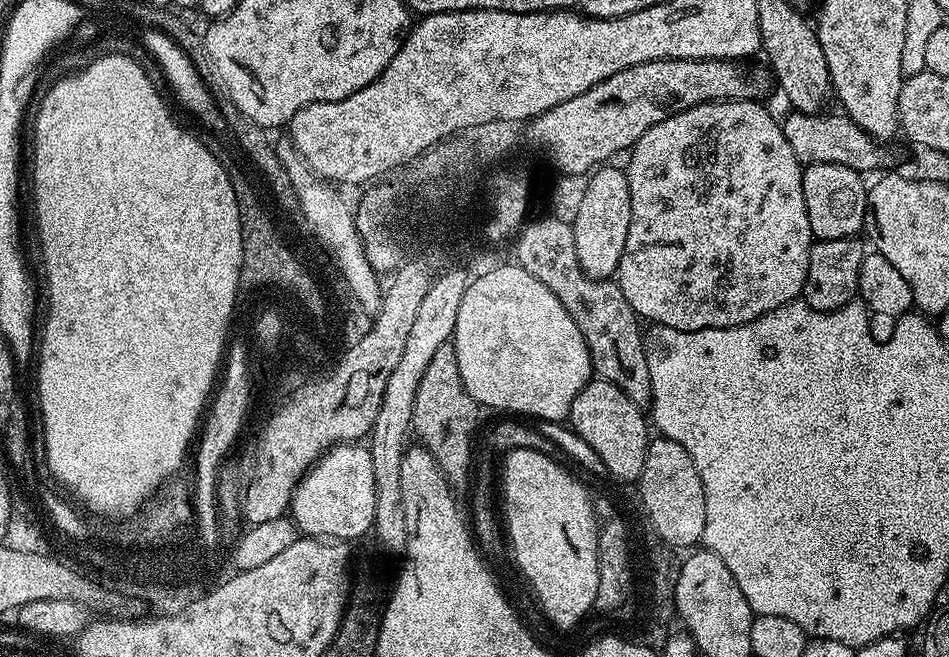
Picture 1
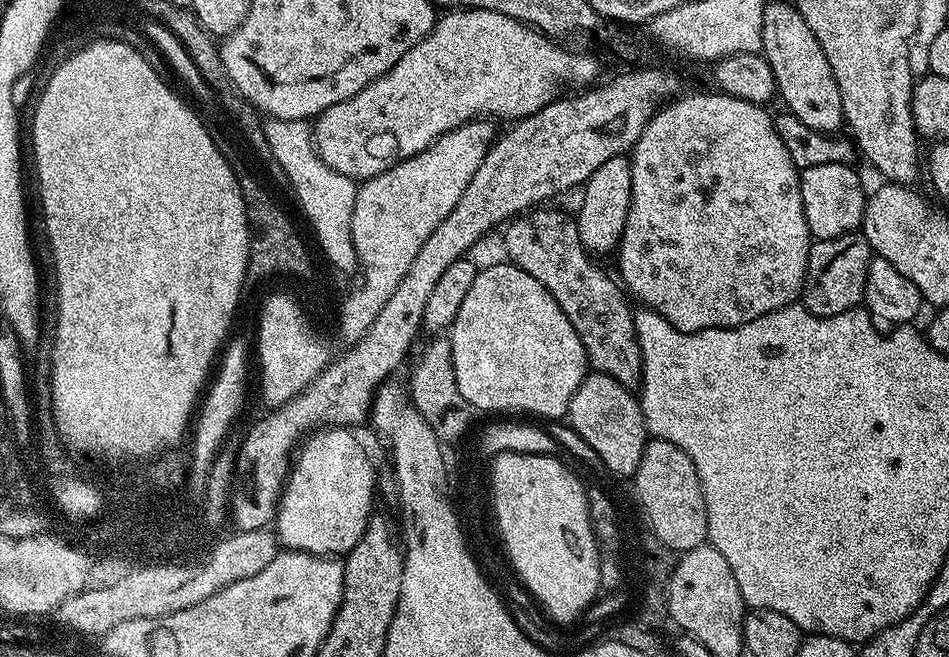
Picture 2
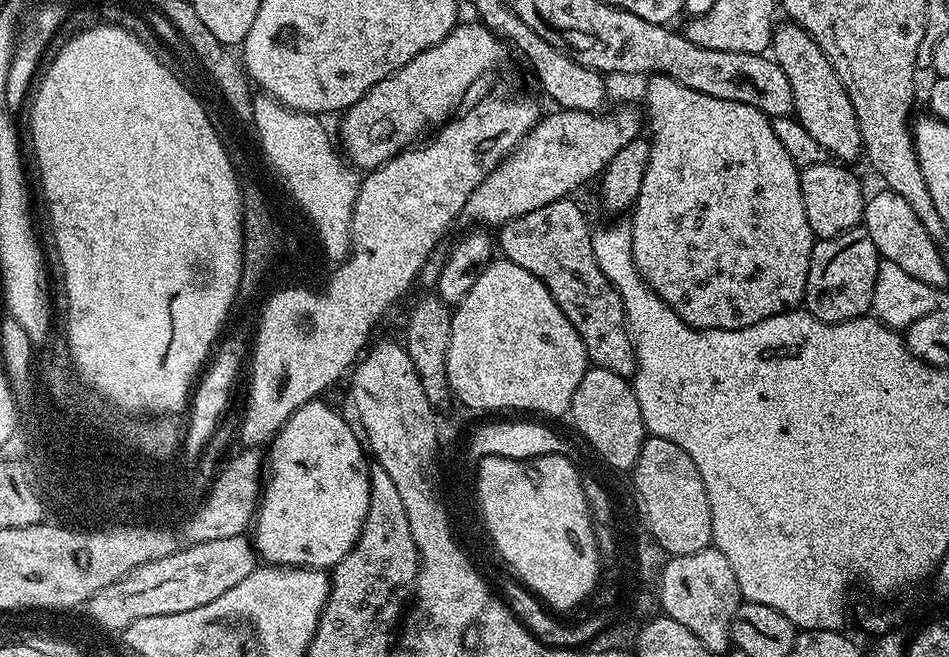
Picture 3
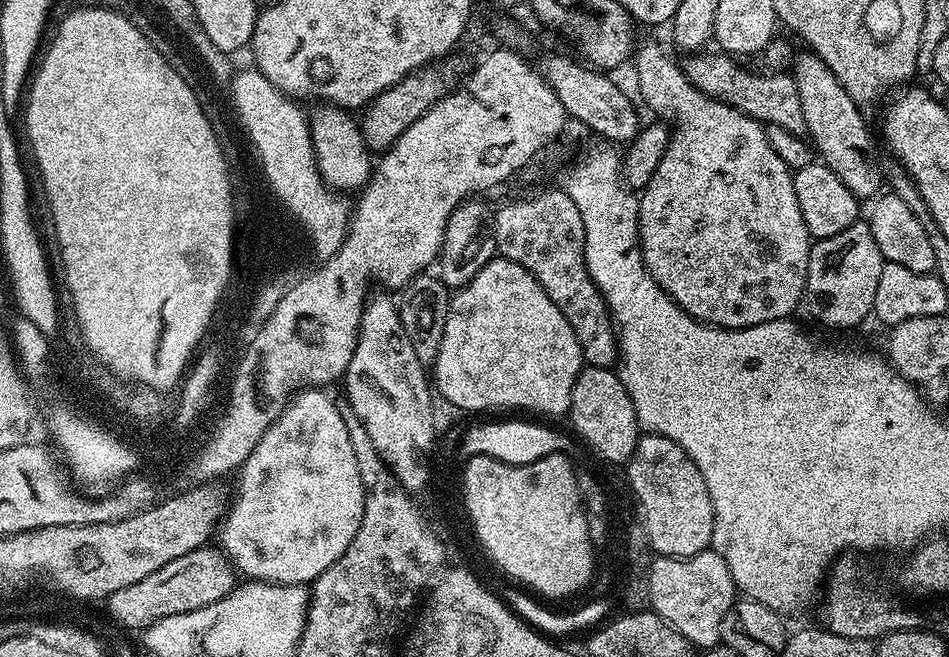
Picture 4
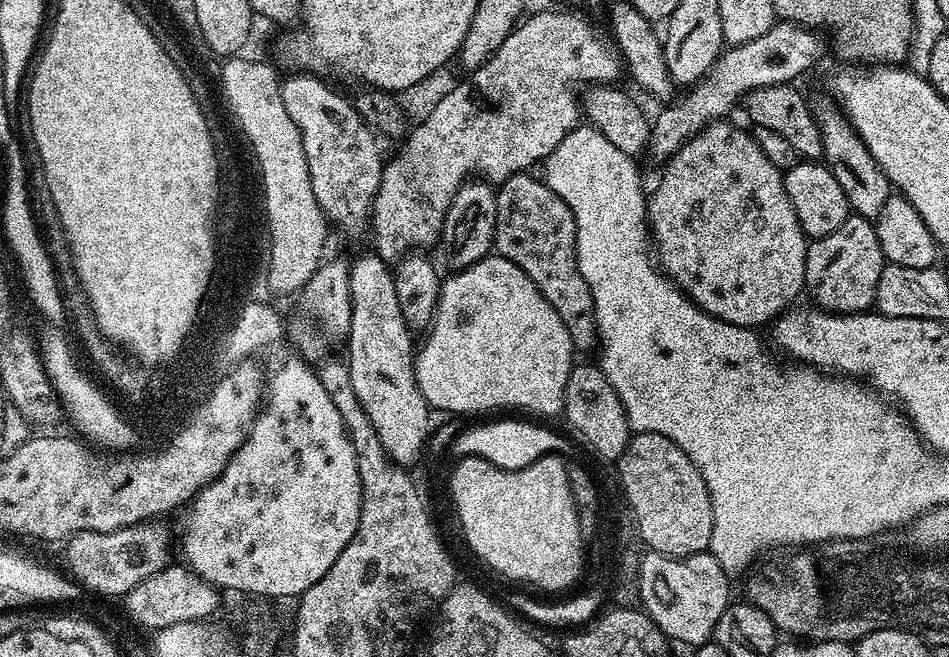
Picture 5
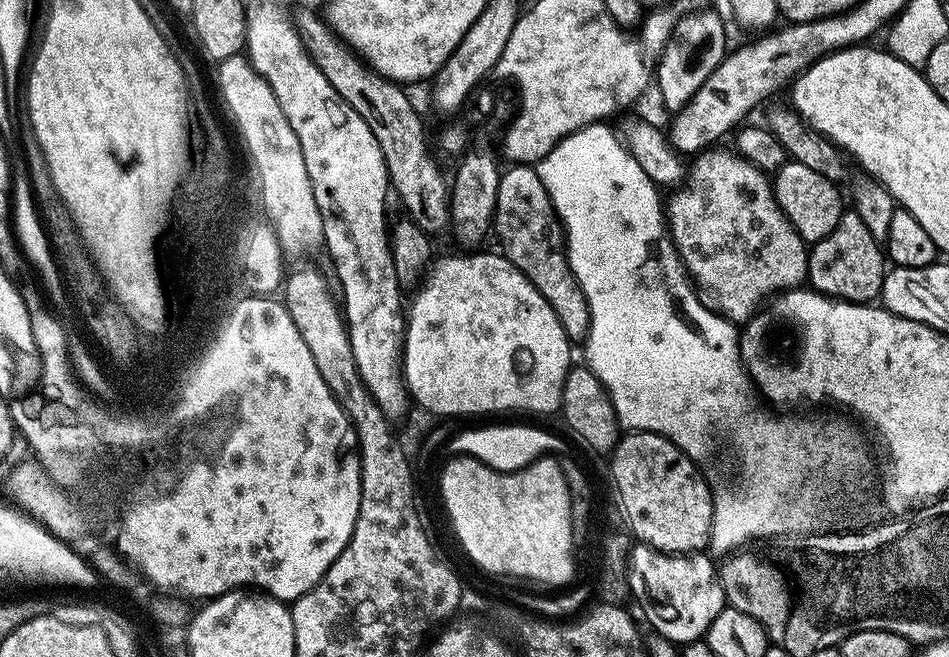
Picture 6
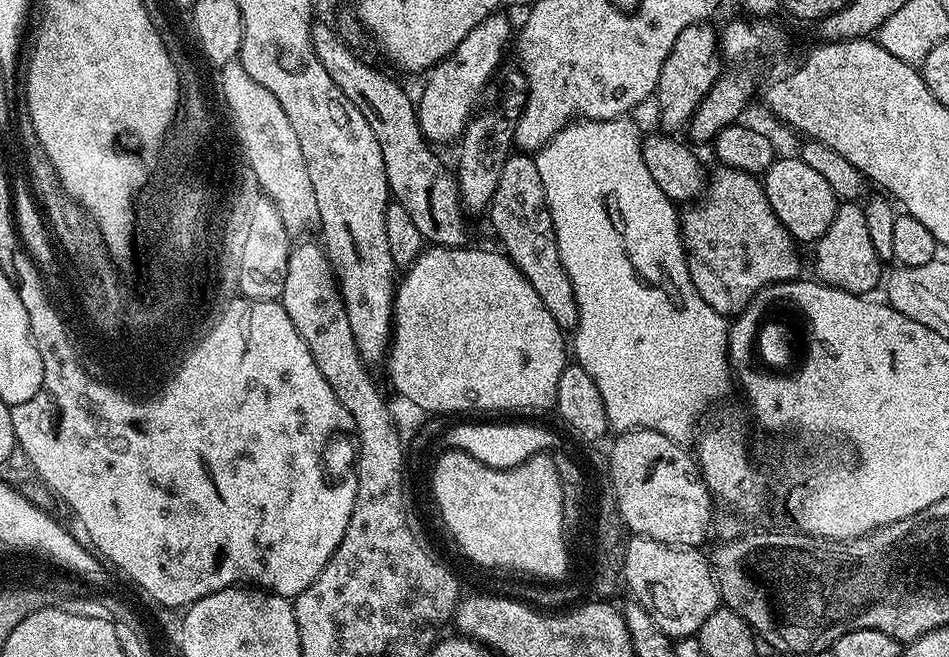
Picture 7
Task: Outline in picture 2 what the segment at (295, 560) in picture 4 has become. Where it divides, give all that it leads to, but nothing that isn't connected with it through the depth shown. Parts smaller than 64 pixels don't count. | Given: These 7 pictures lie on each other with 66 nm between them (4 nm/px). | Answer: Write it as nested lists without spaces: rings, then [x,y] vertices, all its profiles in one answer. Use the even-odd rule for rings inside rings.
[[[321,428],[309,435],[307,439],[299,445],[294,459],[290,465],[288,481],[284,483],[284,493],[280,496],[280,507],[276,509],[276,518],[274,521],[274,532],[278,537],[279,543],[289,552],[309,552],[315,556],[331,556],[333,558],[343,557],[362,538],[362,534],[368,529],[368,522],[374,515],[372,509],[372,495],[375,497],[378,492],[378,472],[374,467],[372,469],[372,460],[368,457],[366,449],[360,445],[360,440],[355,436],[355,431],[348,428]]]

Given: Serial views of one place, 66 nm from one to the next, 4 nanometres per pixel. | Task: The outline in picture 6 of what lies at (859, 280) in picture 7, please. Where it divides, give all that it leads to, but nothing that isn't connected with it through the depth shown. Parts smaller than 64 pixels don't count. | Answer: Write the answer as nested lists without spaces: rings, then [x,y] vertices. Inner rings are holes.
[[[848,210],[830,235],[811,245],[806,280],[815,291],[837,302],[866,304],[879,297],[885,271],[886,252],[881,241],[866,230],[855,210]]]

